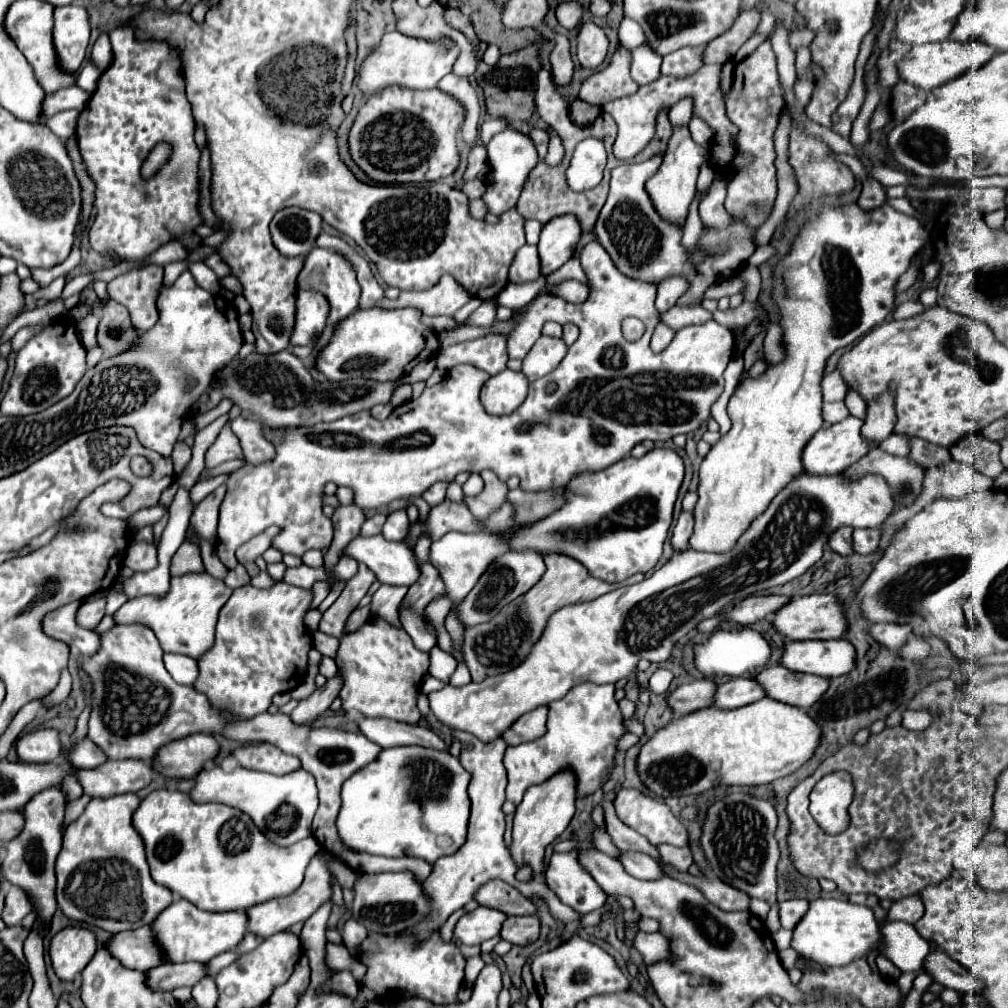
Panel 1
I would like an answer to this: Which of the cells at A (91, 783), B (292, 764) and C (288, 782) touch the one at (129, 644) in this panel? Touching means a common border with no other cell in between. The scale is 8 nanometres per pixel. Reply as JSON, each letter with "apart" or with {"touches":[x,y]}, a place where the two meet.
{"A":{"touches":[132,757]},"B":{"touches":[278,748]},"C":{"touches":[317,795]}}

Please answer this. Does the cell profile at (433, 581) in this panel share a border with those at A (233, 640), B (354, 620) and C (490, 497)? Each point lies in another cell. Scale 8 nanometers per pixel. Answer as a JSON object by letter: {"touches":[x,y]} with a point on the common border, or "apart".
{"A":"apart","B":"apart","C":"apart"}

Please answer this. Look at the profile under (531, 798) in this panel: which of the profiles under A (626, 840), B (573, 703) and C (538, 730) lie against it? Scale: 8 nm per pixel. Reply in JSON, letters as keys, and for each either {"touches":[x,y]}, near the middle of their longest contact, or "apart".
{"A":"apart","B":{"touches":[548,779]},"C":"apart"}

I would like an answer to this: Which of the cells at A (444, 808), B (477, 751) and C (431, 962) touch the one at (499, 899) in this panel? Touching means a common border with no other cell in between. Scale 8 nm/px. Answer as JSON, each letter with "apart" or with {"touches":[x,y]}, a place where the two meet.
{"A":"apart","B":{"touches":[509,884]},"C":"apart"}

